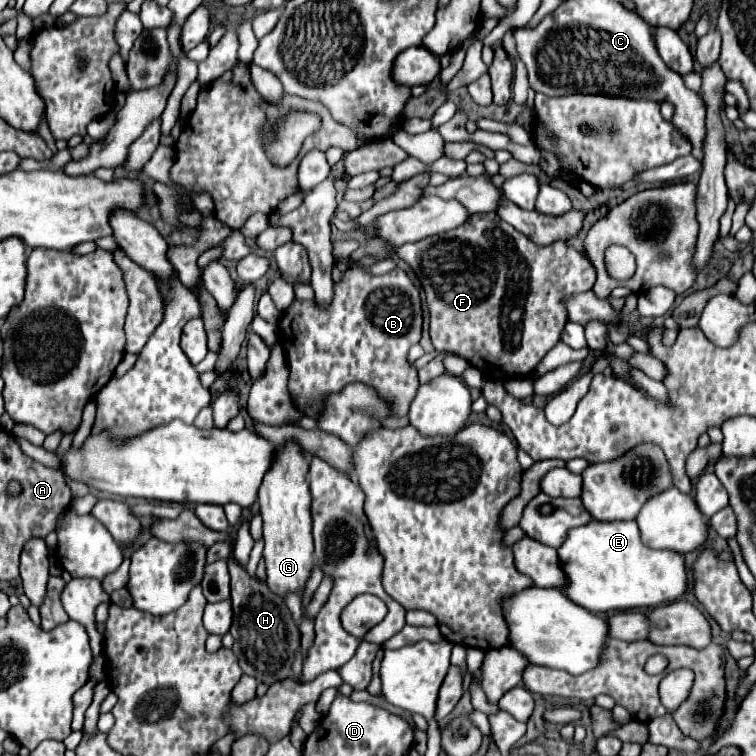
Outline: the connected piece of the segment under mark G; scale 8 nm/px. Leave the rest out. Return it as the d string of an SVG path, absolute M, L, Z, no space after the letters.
M297 444L279 448L271 470L259 488L259 504L263 518L263 558L267 566L267 586L285 598L289 592L303 594L313 572L313 536L311 536L311 492L307 482L309 458Z

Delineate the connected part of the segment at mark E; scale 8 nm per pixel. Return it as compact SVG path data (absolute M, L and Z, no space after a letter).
M591 520L585 526L573 528L561 548L557 548L563 570L569 578L565 594L579 606L593 614L609 610L631 610L631 608L657 608L679 600L687 590L687 566L683 554L675 550L653 550L643 544L641 530L635 522L597 522Z

